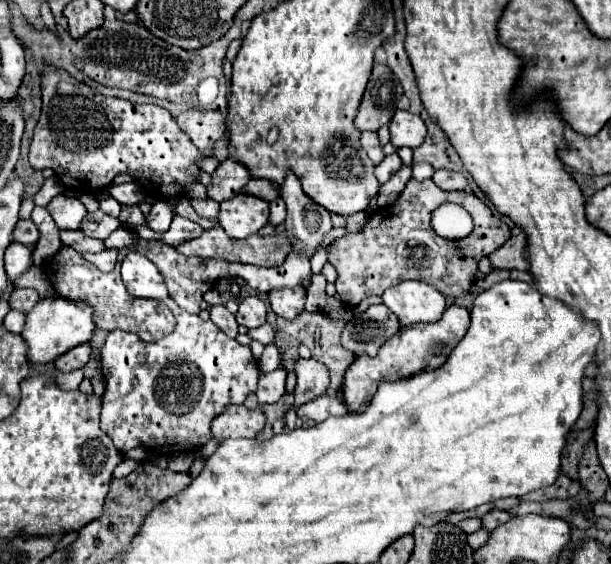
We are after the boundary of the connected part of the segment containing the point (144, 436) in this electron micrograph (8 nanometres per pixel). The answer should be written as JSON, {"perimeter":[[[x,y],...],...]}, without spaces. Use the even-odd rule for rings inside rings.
{"perimeter":[[[130,251],[122,261],[122,281],[132,297],[138,299],[154,299],[164,303],[176,317],[176,329],[156,343],[146,343],[138,339],[138,335],[126,331],[110,331],[104,345],[102,345],[102,373],[106,381],[106,391],[102,397],[102,413],[100,413],[100,427],[102,431],[114,441],[114,447],[120,453],[126,453],[132,447],[146,447],[146,449],[160,449],[168,453],[182,453],[190,449],[200,449],[210,441],[210,423],[220,409],[234,403],[244,403],[248,393],[256,391],[258,383],[258,363],[250,353],[250,347],[240,345],[236,339],[222,333],[210,319],[204,321],[198,315],[192,315],[170,299],[162,275],[156,265],[142,253]],[[194,379],[200,379],[200,391],[194,395],[190,393],[190,385]]]}

